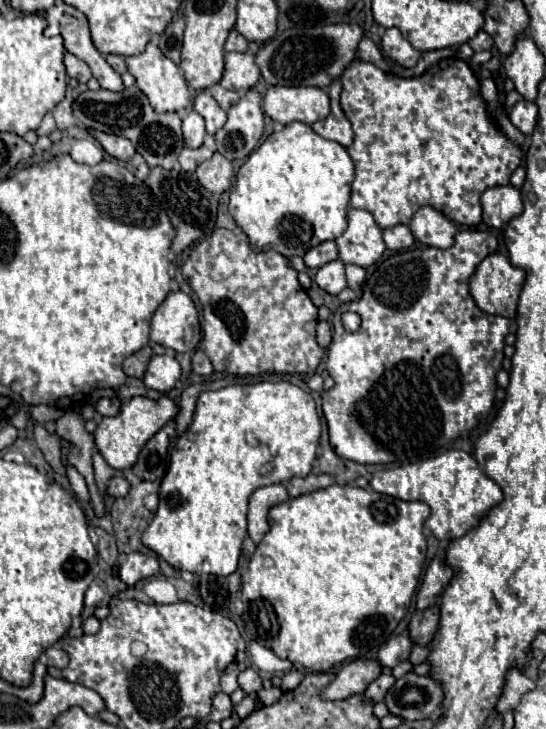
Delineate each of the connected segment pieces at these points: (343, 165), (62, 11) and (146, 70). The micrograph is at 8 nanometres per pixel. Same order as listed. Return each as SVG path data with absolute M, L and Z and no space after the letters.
M292 122L292 124L286 124L284 130L272 132L272 134L264 140L264 144L258 146L258 148L248 156L248 160L242 164L242 168L240 168L238 174L236 174L236 186L234 186L232 192L230 192L228 210L230 210L230 214L234 216L236 224L238 224L238 226L246 232L246 236L250 238L252 248L256 248L256 250L274 248L276 252L280 252L280 254L286 256L286 258L290 258L290 256L304 256L310 248L314 248L314 246L318 246L318 244L322 244L322 242L326 242L326 240L334 240L334 238L338 238L338 236L346 230L346 212L348 212L348 200L350 200L350 184L352 184L352 180L354 180L354 162L352 162L352 158L348 156L348 152L346 152L344 146L340 146L338 142L320 138L320 136L318 136L308 124L304 124L304 122Z
M62 2L47 10L45 19L47 27L44 35L46 37L52 36L49 29L58 26L58 34L64 38L64 48L70 54L80 56L90 66L94 78L100 82L100 86L104 90L110 90L110 92L124 90L122 78L108 66L104 56L94 48L94 44L90 40L89 23L82 12Z
M150 42L142 54L128 56L126 66L128 66L128 72L136 78L136 86L146 94L146 98L150 100L150 106L158 114L160 112L180 112L192 104L190 90L188 90L188 84L180 68L170 58L164 58L164 54L160 54L160 48L156 46L156 42Z

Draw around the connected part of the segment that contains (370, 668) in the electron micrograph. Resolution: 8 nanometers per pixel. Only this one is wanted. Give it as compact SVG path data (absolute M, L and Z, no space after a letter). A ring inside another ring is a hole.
M354 660L342 666L336 678L320 692L322 700L346 700L362 694L366 686L380 676L380 664L374 660Z

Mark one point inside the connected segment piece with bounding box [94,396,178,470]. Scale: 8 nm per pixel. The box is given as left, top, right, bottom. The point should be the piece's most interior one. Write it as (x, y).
(119, 439)

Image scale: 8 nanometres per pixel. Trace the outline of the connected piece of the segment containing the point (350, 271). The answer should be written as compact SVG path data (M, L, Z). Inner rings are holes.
M352 264L346 266L348 288L352 288L356 294L360 294L360 288L362 288L362 284L364 284L364 278L366 278L366 270L364 270L364 268L360 268L360 266L352 266Z

